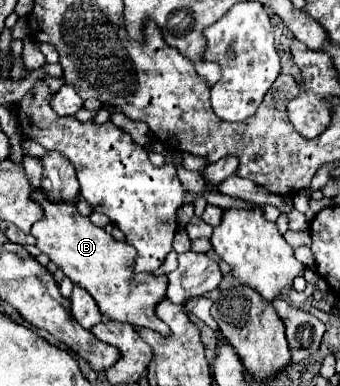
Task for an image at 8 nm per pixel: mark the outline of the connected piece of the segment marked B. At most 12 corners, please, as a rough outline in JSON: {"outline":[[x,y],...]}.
{"outline":[[31,198],[31,228],[101,314],[169,336],[155,316],[167,276],[135,274],[135,250],[77,212]]}

